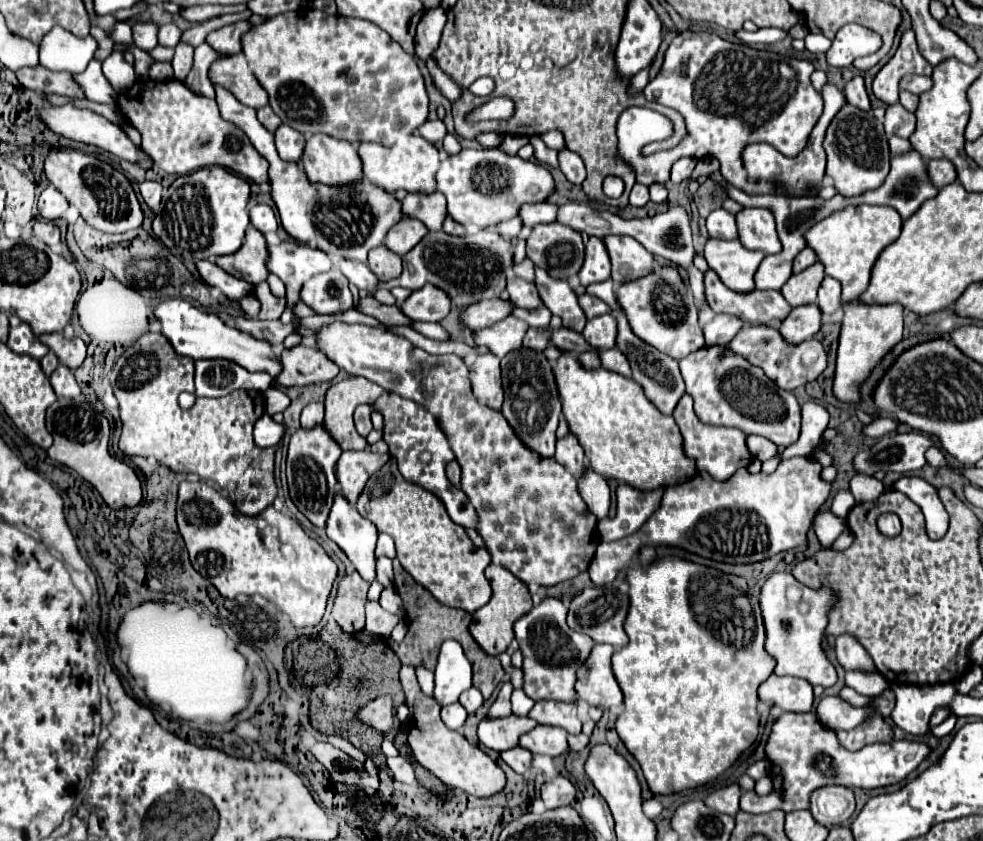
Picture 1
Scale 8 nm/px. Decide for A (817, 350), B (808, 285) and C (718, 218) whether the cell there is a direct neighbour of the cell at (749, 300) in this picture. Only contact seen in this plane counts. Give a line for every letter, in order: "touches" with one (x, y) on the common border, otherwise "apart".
A: touches (757, 323)
B: touches (784, 299)
C: apart

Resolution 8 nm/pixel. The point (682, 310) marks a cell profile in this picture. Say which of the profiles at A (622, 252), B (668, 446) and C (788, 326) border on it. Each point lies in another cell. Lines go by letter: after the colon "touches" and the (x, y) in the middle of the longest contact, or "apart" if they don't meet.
A: touches (639, 277)
B: apart
C: apart

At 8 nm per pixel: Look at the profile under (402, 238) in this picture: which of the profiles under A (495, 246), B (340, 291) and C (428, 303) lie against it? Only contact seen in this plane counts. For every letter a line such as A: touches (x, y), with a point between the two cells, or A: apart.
A: touches (414, 245)
B: apart
C: apart

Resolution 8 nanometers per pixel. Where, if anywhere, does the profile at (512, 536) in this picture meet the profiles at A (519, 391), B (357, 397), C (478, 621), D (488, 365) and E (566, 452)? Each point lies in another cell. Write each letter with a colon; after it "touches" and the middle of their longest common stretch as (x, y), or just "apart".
A: touches (520, 438)
B: touches (368, 380)
C: touches (510, 572)
D: touches (476, 397)
E: touches (565, 467)

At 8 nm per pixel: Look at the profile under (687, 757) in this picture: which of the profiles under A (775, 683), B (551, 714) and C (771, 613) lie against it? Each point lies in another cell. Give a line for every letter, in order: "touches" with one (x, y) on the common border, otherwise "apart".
A: touches (760, 685)
B: apart
C: touches (768, 652)

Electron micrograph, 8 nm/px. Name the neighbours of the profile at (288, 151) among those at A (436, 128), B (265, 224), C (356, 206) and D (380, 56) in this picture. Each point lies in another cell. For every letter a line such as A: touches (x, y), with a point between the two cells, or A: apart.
A: apart
B: apart
C: touches (278, 153)
D: touches (295, 129)

